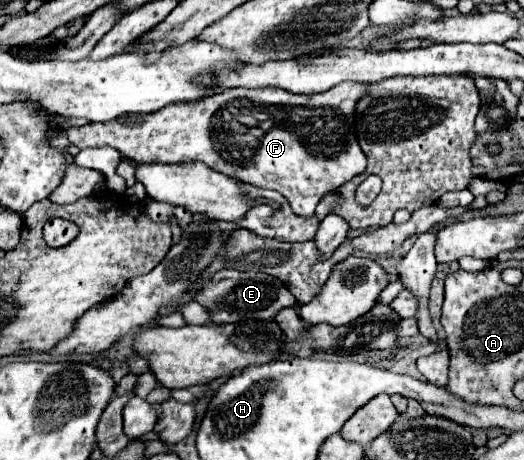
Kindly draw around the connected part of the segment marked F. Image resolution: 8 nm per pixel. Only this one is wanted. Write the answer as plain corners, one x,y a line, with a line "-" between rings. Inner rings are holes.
343,82
327,92
319,94
287,94
281,88
233,88
223,94
209,96
199,102
171,104
161,108
155,114
141,116
143,122
127,126
117,120
85,124
67,128
67,138
77,148
95,148
95,146
111,146
121,152
121,156
137,160
137,162
185,162
199,160
207,164
215,172
223,172
235,180
253,184
257,188
271,188
285,196
293,212
301,218
311,218
319,200
339,188
341,184
353,180
357,174
365,172
365,156
355,140
353,128
353,108
367,92
367,84

